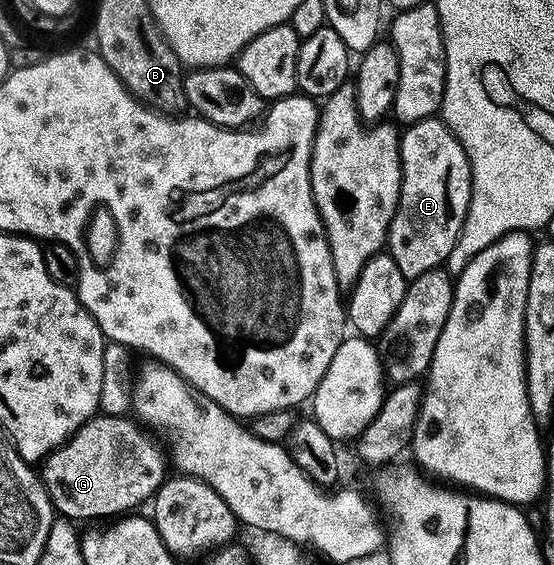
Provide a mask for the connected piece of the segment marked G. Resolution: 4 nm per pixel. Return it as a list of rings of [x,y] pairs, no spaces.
[[[99,413],[93,419],[89,419],[69,441],[62,443],[54,452],[46,456],[40,467],[40,478],[59,516],[71,521],[79,521],[78,519],[106,521],[111,517],[122,517],[133,512],[145,499],[146,502],[153,500],[160,484],[168,478],[166,471],[168,455],[163,444],[161,442],[158,444],[153,439],[155,436],[141,422],[128,418],[130,417],[125,414]]]

